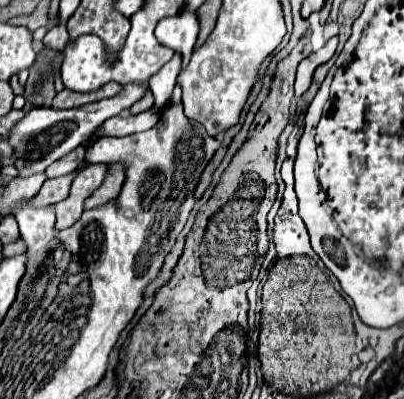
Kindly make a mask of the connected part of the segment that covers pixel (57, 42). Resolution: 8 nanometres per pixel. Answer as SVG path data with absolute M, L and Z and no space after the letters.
M58 25L51 28L44 36L42 43L44 46L62 51L69 39L66 26Z

